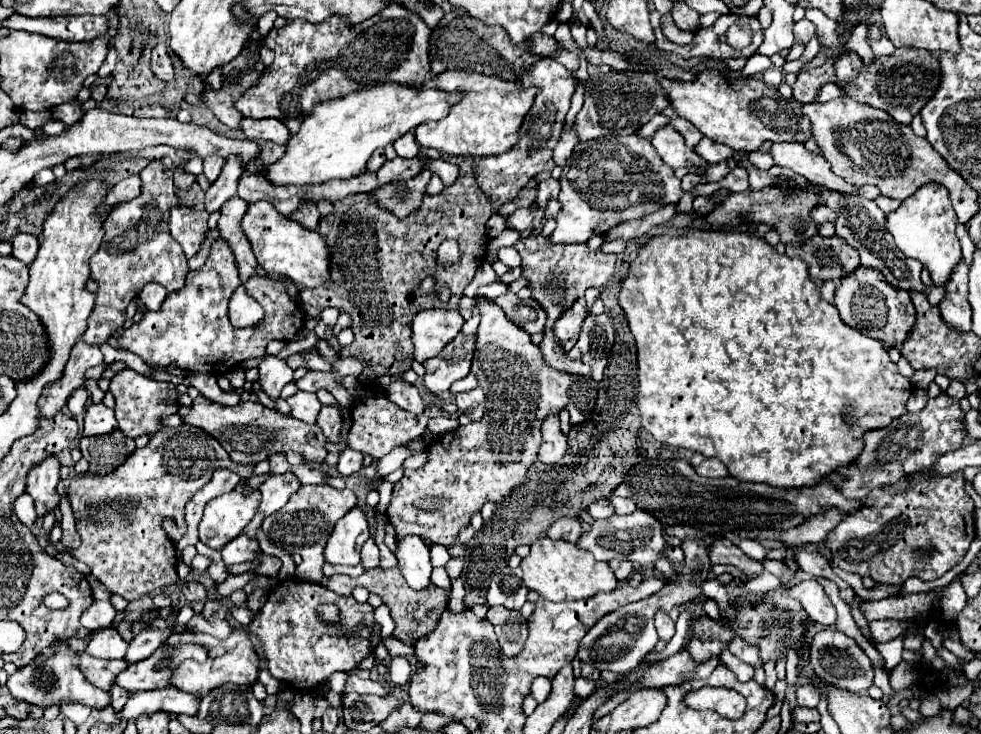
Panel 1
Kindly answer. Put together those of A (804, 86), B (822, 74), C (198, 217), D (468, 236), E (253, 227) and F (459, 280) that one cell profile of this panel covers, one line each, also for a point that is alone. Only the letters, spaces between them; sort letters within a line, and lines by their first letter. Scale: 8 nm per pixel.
A B
C
D F
E

